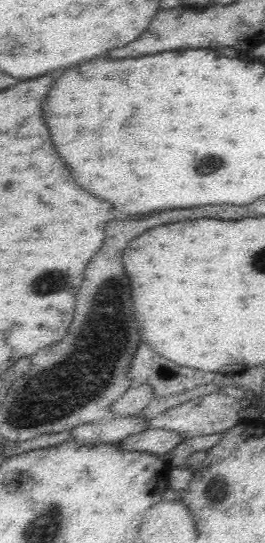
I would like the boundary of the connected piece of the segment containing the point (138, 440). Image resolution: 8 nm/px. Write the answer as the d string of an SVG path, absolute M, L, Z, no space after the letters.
M147 428L119 441L125 451L163 455L181 443L181 435L171 430Z

